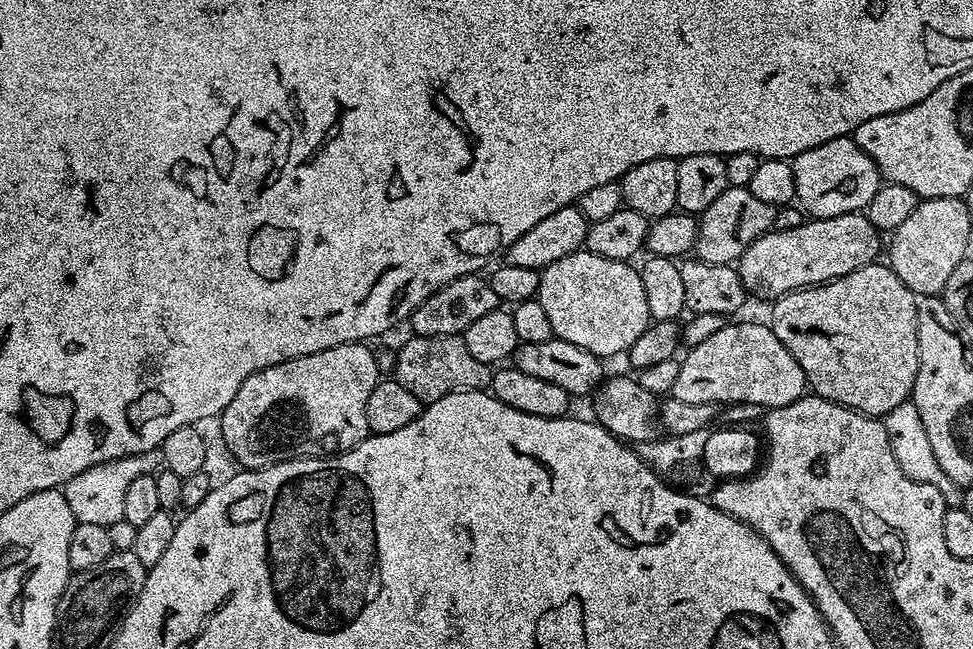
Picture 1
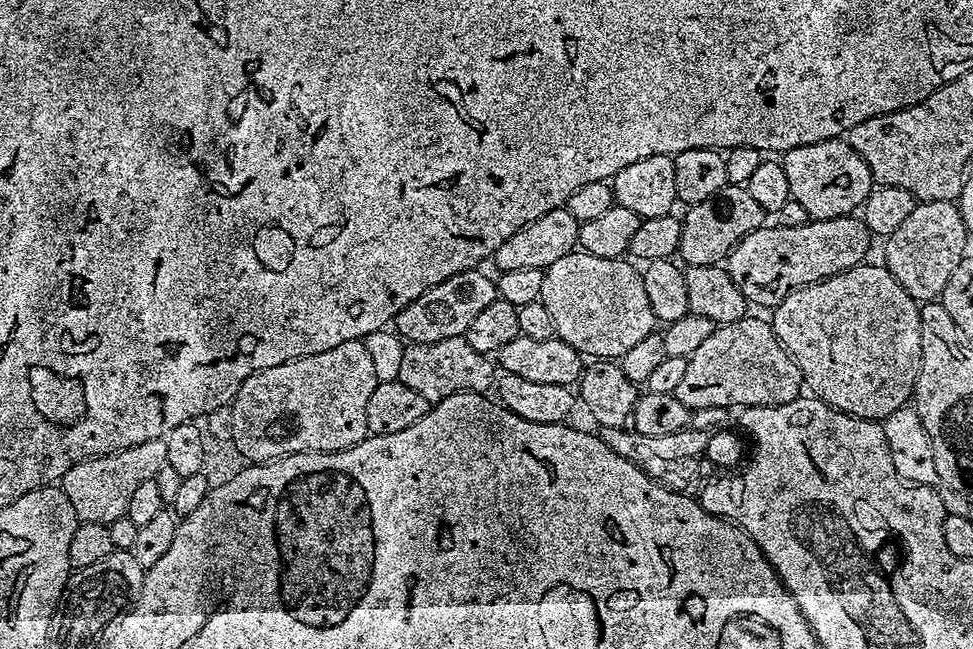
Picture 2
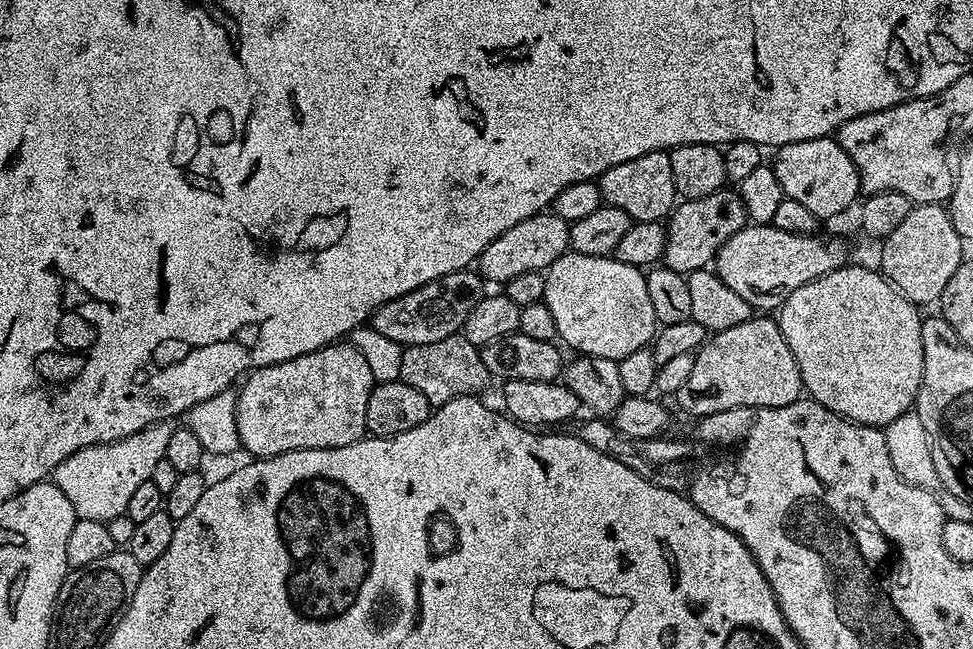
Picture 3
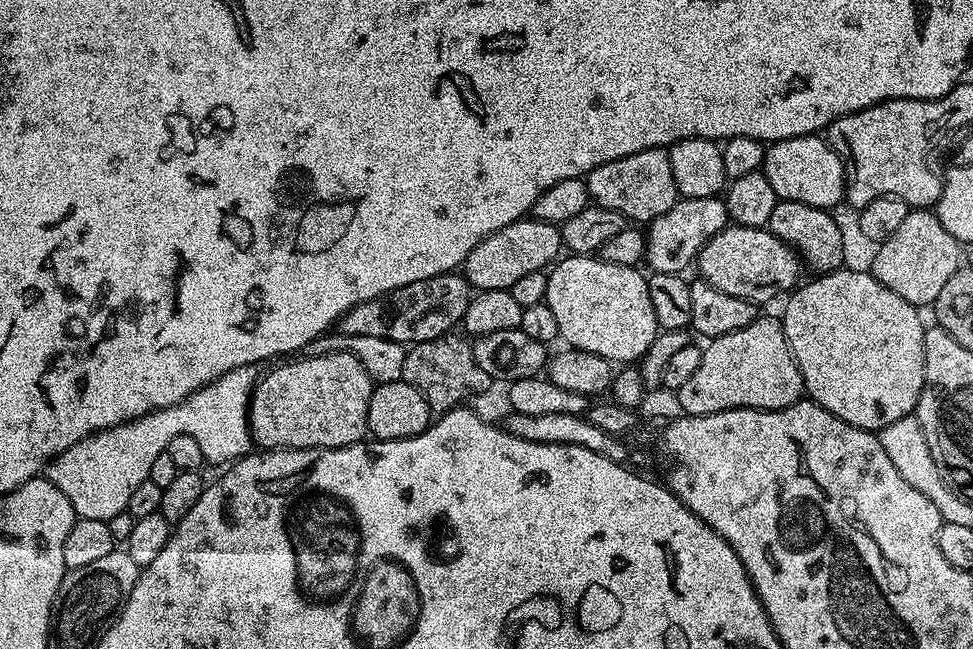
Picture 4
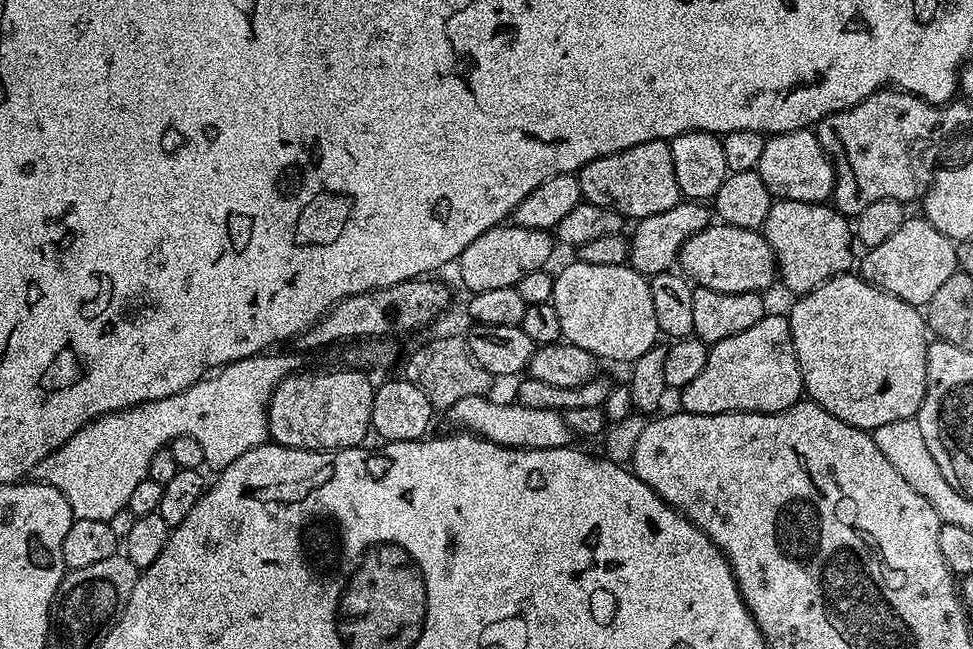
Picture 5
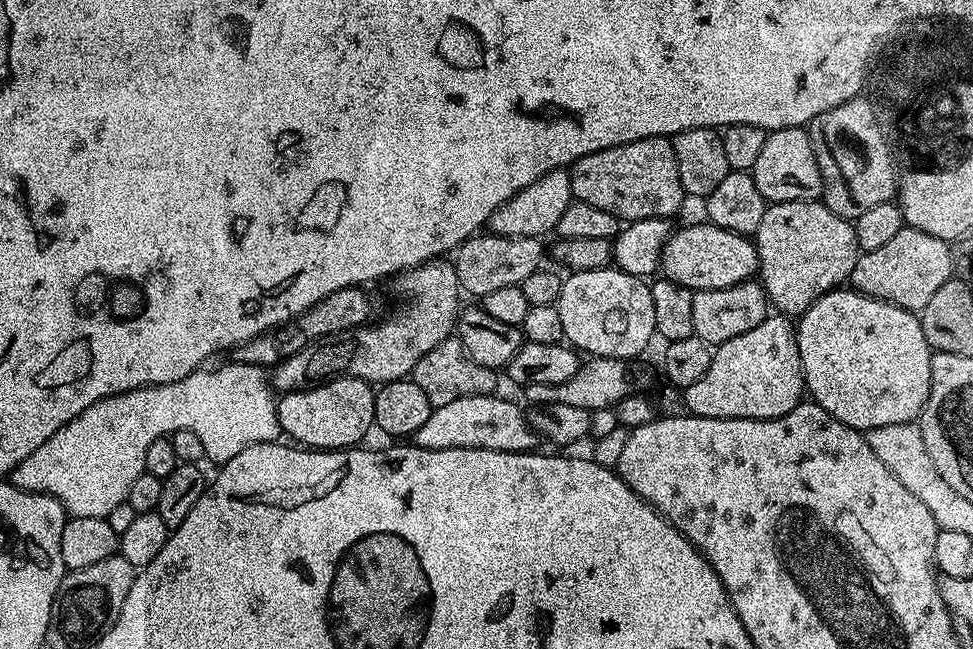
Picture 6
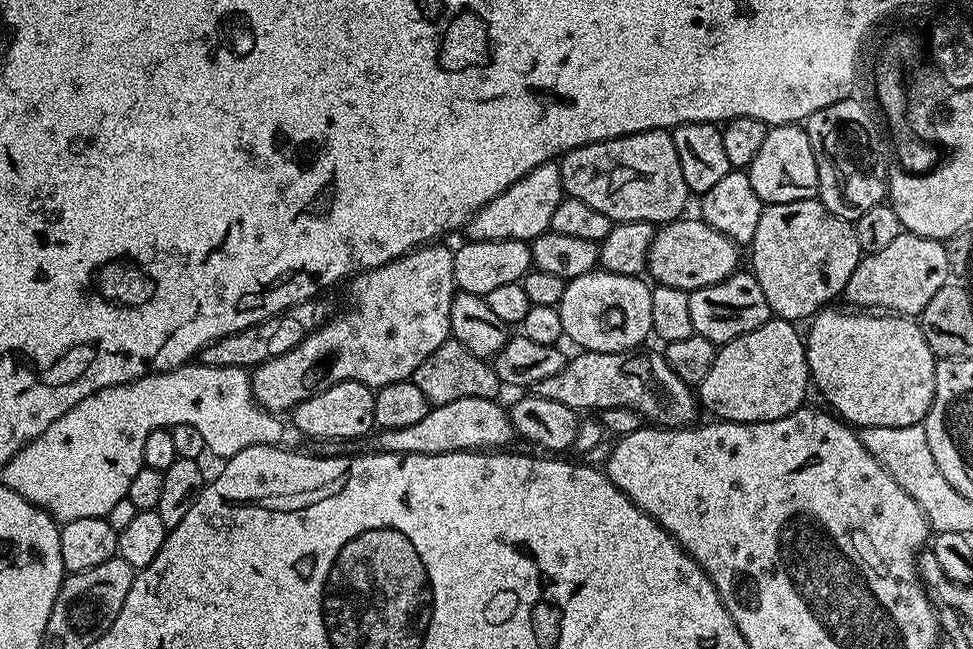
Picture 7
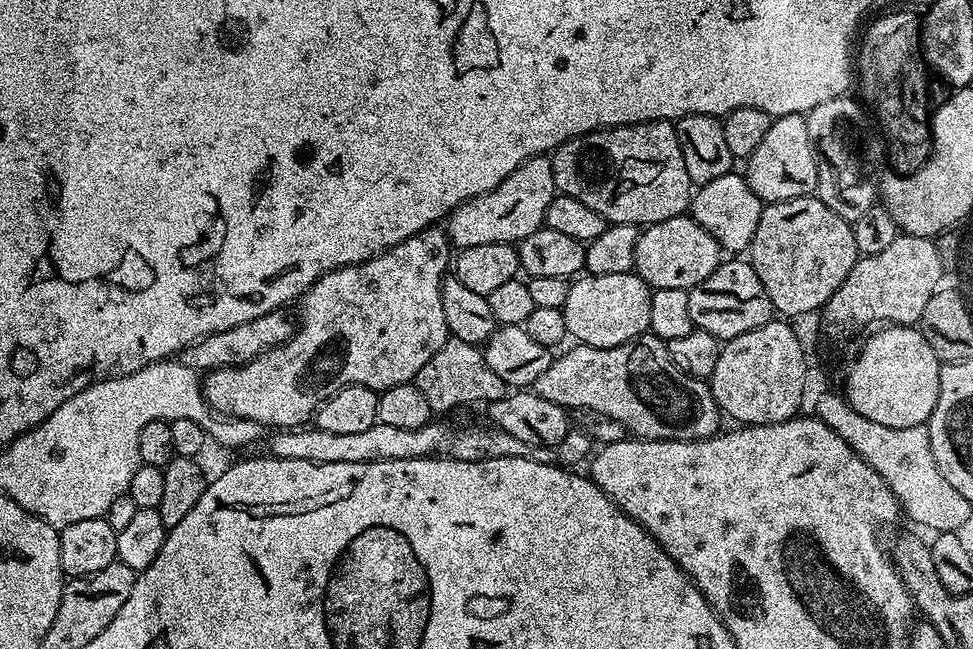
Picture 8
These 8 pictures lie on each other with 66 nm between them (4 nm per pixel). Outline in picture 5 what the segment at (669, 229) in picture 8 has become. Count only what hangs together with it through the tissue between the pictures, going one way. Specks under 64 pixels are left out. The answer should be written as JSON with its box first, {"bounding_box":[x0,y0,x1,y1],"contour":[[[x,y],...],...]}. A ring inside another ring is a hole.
{"bounding_box":[678,222,778,294],"contour":[[[723,222],[709,223],[708,227],[689,238],[682,246],[678,264],[693,285],[726,294],[763,293],[764,288],[772,283],[775,285],[778,280],[776,256],[763,231],[730,226]]]}

